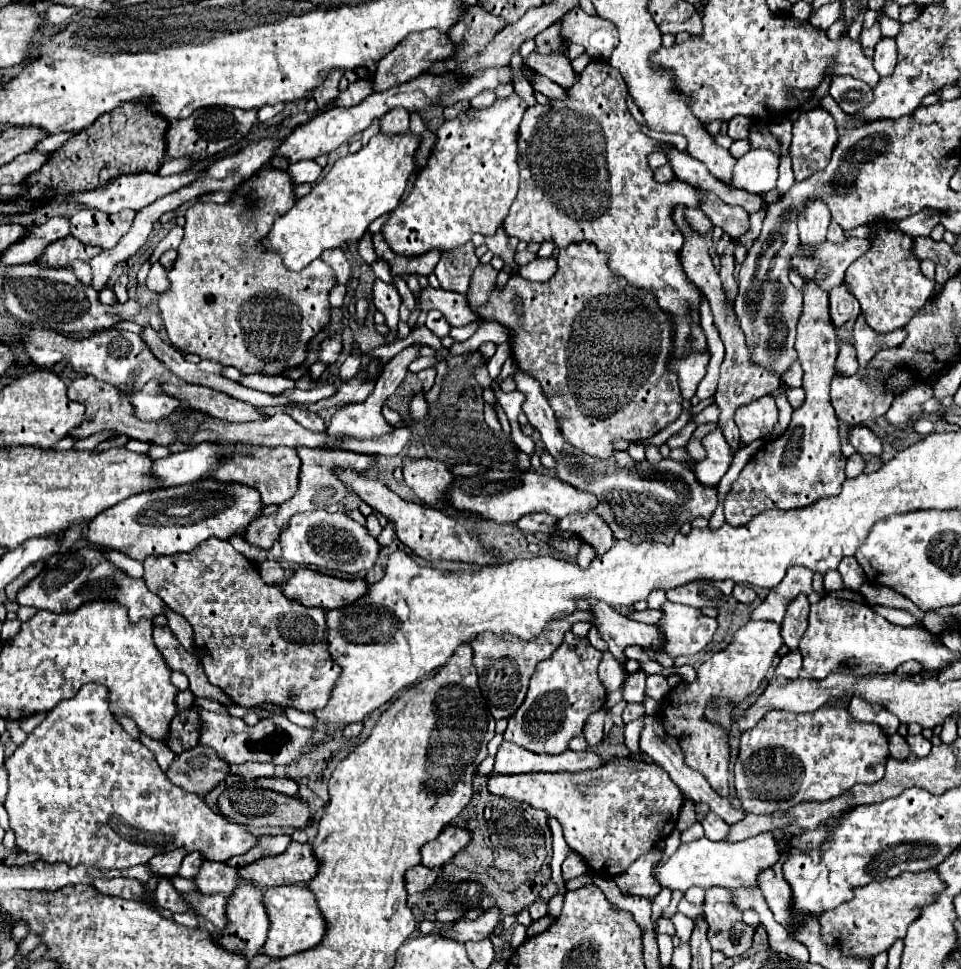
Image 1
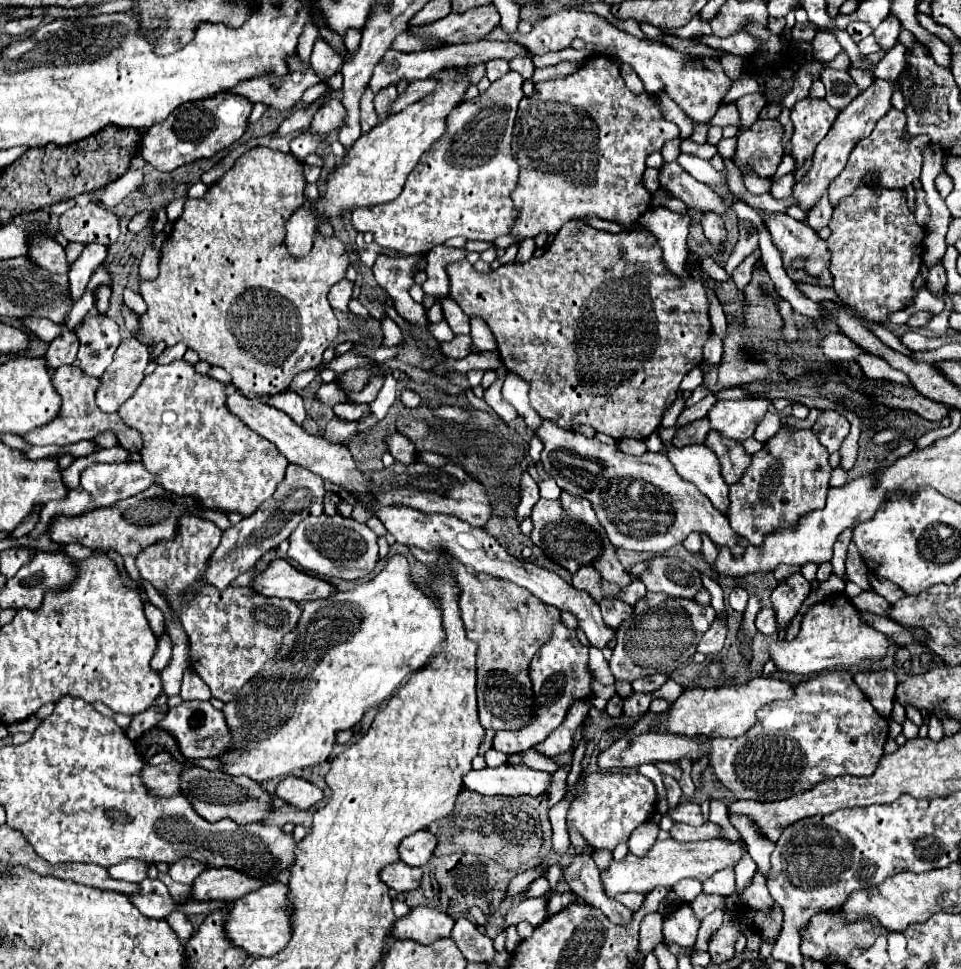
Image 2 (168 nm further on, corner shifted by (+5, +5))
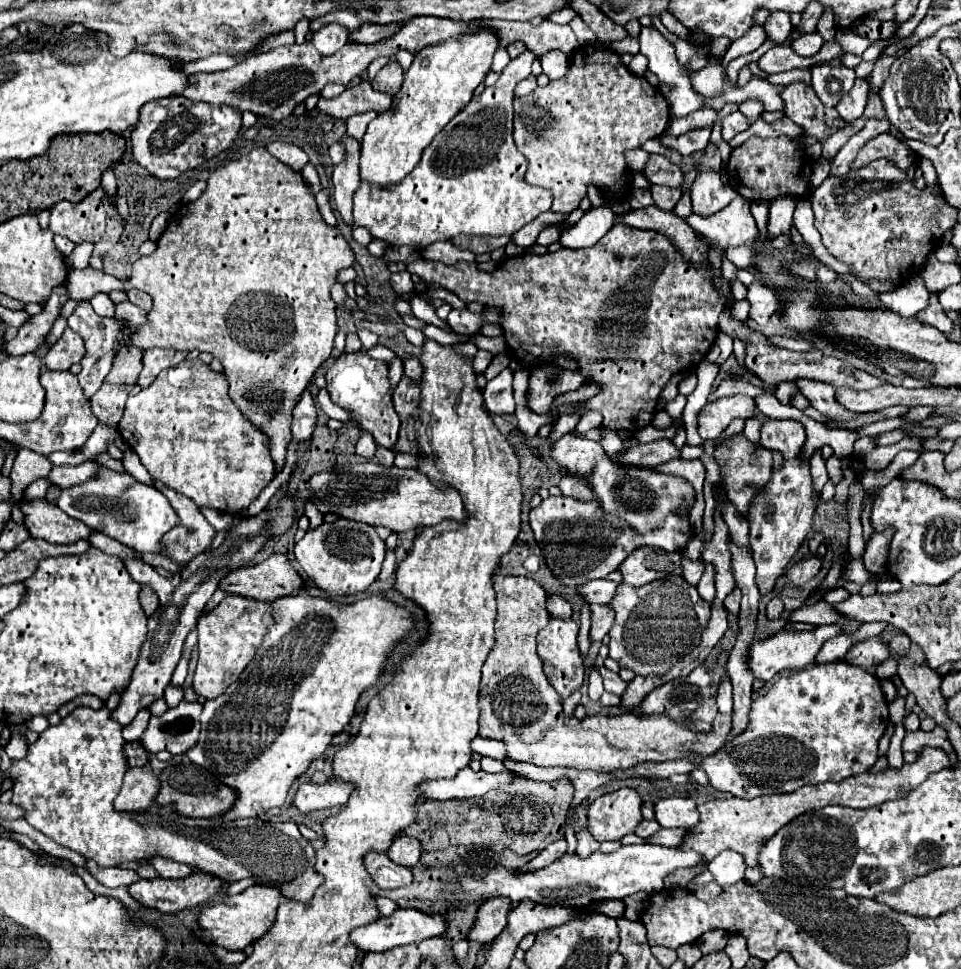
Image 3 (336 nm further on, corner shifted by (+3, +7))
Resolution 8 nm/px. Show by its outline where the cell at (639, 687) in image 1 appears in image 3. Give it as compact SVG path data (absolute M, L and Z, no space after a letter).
M679 575L651 581L645 587L621 583L615 589L609 607L615 611L615 625L609 631L609 657L635 675L663 675L675 659L681 659L699 645L703 627L707 625L711 607L703 601L693 585Z

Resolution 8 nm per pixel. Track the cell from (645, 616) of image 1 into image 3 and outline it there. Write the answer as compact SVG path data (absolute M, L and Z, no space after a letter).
M591 605L591 629L589 629L589 639L593 641L601 641L609 629L611 629L611 607L607 605Z

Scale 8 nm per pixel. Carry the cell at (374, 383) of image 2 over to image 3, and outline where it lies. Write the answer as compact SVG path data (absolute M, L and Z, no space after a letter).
M395 357L388 364L389 371L389 382L391 386L394 388L399 383L402 375L403 375L403 363L399 357Z

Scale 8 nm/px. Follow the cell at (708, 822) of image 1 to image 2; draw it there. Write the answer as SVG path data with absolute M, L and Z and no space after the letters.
M681 803L675 811L669 811L669 815L673 817L675 823L689 823L689 825L703 825L703 813L701 813L701 807L697 803Z

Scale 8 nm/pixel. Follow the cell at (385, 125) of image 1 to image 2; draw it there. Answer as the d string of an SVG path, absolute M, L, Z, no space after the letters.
M395 87L383 89L381 93L375 95L375 109L377 109L379 119L389 117L389 107L391 107L391 103L393 103L395 99L397 99L397 89L395 89Z

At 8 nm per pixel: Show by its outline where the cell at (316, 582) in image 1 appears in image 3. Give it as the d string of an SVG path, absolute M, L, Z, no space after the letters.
M275 553L263 563L229 571L219 581L219 589L229 595L241 595L247 599L275 601L287 593L299 593L303 583L297 571L289 565L287 557Z

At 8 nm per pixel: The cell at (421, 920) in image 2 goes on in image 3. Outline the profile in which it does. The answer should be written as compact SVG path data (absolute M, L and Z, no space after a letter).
M397 909L391 917L379 917L377 921L369 925L353 929L351 943L363 953L369 953L369 951L381 953L381 951L389 951L399 945L409 945L409 943L417 943L429 937L439 937L445 933L445 929L447 929L447 923L441 915L427 915L417 909Z

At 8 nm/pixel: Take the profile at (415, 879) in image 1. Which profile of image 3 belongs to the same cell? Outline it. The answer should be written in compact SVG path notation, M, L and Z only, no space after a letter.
M369 851L365 855L365 869L369 871L371 879L383 887L383 889L397 889L403 885L409 885L413 881L413 875L407 867L401 867L387 859L385 853Z

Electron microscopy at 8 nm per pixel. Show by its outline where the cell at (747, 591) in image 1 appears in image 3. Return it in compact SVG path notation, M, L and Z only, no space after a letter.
M735 587L731 591L731 595L727 595L727 599L725 599L725 609L733 615L739 615L739 603L741 603L741 591Z

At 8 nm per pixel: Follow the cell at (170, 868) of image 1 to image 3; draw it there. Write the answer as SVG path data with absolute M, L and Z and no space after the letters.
M91 859L85 861L85 867L105 887L121 887L121 885L129 887L131 883L135 883L139 879L139 875L135 875L135 871L119 869L119 867L101 867Z

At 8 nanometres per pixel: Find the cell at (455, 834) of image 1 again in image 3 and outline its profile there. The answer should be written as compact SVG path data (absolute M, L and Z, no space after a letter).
M395 837L387 857L403 867L413 867L421 857L421 843L415 837Z

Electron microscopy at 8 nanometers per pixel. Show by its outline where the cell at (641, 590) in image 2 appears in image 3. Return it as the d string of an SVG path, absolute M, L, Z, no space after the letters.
M595 579L589 581L585 585L577 587L577 597L585 603L601 603L607 605L611 601L611 595L615 593L617 583L609 581L609 579Z

